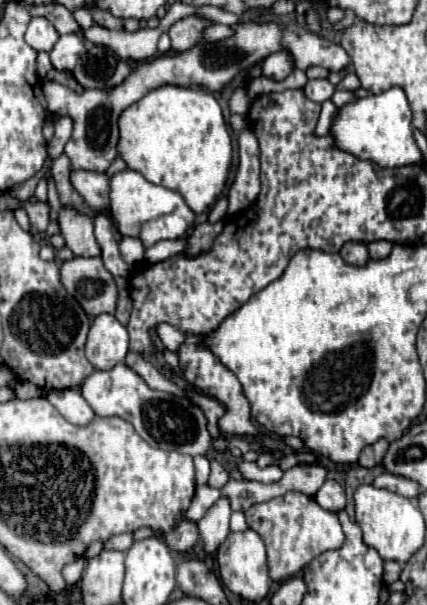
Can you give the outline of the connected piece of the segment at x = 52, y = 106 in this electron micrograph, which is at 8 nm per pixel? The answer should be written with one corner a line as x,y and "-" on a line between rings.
238,23
232,27
234,35
230,39
222,39
216,43
202,41
200,45
174,55
174,57
158,57
152,63
144,63
124,79
122,85
114,87
110,93
104,89
86,89
82,95
76,95
68,87
60,83
44,83
42,88
46,95
47,110
58,115
70,115
74,119
74,133
66,143
64,153
70,157
72,169
86,169
94,173
104,173
108,165
116,159
116,143
118,143
118,115
148,91
158,85
202,85
208,91
220,91
228,85
236,75
248,71
254,63
268,57
274,51
280,51
282,45
282,27
276,23

